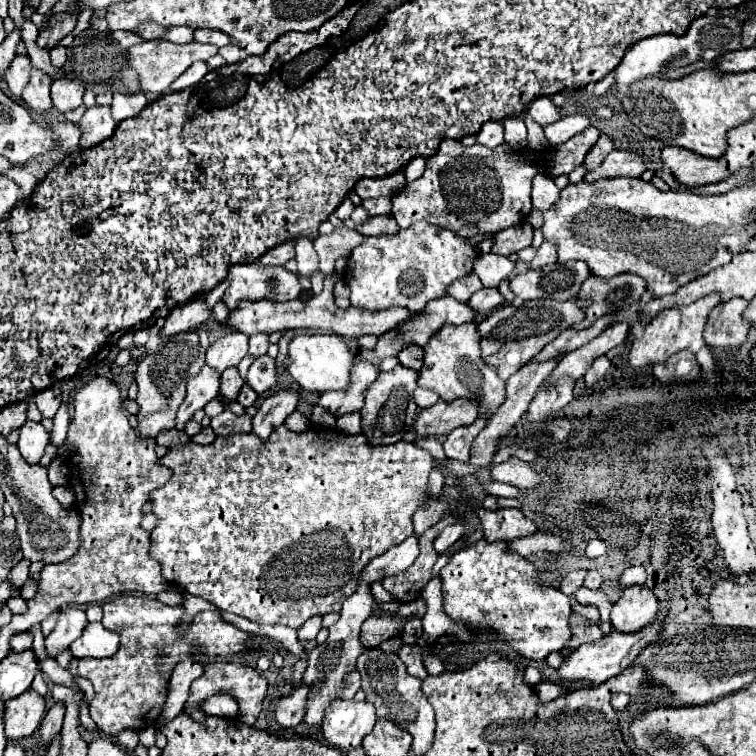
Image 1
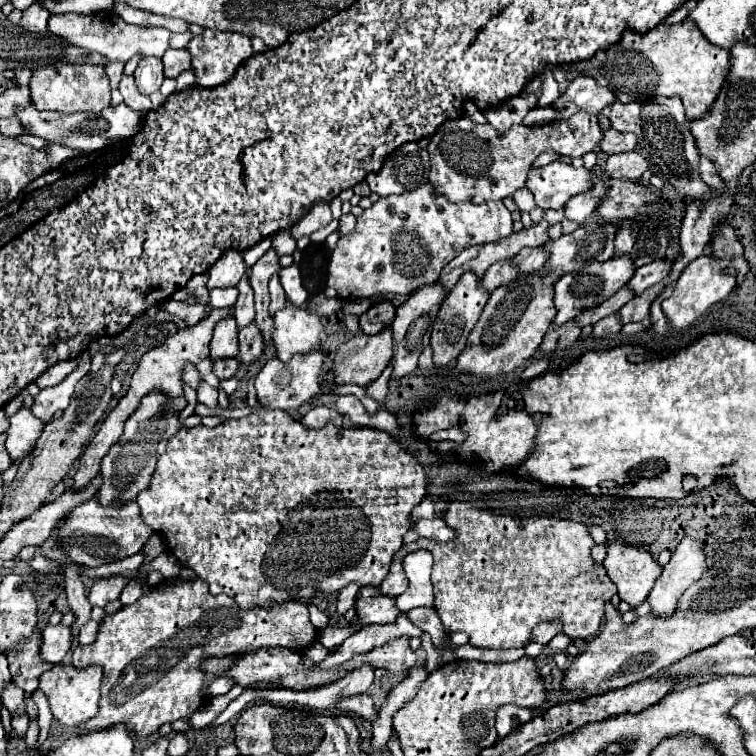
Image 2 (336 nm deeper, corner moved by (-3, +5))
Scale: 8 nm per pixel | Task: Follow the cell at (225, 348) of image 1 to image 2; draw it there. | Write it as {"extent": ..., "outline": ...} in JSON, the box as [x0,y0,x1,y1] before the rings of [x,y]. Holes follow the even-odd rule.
{"extent":[235,277,255,329],"outline":[[[247,277],[243,281],[239,281],[237,285],[239,289],[239,299],[235,303],[235,319],[239,329],[243,329],[245,325],[249,325],[255,319],[255,309],[253,309],[253,289],[247,281]]]}

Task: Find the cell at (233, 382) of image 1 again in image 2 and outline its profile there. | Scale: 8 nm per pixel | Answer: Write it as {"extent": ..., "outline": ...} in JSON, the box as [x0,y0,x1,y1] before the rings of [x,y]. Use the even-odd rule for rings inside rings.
{"extent":[239,321,265,363],"outline":[[[255,321],[239,331],[239,359],[243,363],[253,363],[255,359],[259,359],[263,353],[263,347],[265,347],[263,335],[255,325]]]}

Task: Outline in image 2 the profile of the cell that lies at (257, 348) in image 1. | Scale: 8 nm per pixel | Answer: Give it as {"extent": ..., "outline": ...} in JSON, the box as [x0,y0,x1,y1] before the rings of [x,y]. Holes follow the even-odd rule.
{"extent":[269,273,285,313],"outline":[[[275,273],[269,281],[269,297],[271,297],[271,305],[269,305],[269,311],[275,313],[277,309],[281,309],[285,305],[285,291],[279,283],[279,275]]]}

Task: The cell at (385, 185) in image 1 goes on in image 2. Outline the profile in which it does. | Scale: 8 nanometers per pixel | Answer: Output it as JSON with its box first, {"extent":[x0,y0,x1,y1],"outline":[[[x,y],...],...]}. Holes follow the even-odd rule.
{"extent":[365,141,431,197],"outline":[[[407,141],[387,155],[387,161],[379,173],[369,173],[365,177],[371,191],[381,197],[417,189],[429,181],[431,161],[427,149],[421,149],[415,141]]]}

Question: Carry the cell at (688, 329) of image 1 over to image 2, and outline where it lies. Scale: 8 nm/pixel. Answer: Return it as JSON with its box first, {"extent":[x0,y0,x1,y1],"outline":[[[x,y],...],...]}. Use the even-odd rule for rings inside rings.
{"extent":[663,257,735,329],"outline":[[[697,257],[693,259],[679,275],[679,279],[675,281],[675,293],[665,299],[663,305],[663,313],[667,315],[667,319],[671,321],[671,325],[675,329],[685,329],[689,327],[697,317],[701,317],[713,303],[721,301],[723,297],[727,297],[733,287],[735,287],[735,275],[725,273],[727,267],[731,265],[729,259],[713,259],[713,257]]]}

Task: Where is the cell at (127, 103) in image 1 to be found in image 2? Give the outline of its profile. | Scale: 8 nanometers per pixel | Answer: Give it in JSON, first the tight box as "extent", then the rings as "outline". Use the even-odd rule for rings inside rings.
{"extent":[133,57,165,95],"outline":[[[143,57],[133,75],[135,75],[135,83],[137,83],[139,91],[143,95],[151,95],[161,87],[161,83],[165,79],[163,63],[159,57]]]}

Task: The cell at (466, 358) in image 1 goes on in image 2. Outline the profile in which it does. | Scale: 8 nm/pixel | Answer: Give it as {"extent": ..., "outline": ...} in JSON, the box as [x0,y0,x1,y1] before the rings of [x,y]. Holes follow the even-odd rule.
{"extent":[431,271,489,367],"outline":[[[473,271],[463,273],[461,279],[457,281],[457,285],[451,289],[447,301],[443,301],[439,315],[433,323],[431,345],[433,345],[433,363],[437,367],[445,367],[459,357],[459,353],[463,351],[463,345],[467,341],[467,333],[471,333],[471,329],[475,327],[475,321],[479,319],[479,313],[483,311],[487,299],[489,299],[489,291],[481,285],[477,275]]]}

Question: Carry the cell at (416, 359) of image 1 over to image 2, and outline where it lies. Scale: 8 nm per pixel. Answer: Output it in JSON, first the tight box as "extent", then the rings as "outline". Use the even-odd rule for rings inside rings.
{"extent":[359,301,395,333],"outline":[[[381,301],[371,305],[361,317],[359,317],[359,327],[363,333],[379,333],[385,325],[389,325],[395,317],[395,307],[389,301]]]}

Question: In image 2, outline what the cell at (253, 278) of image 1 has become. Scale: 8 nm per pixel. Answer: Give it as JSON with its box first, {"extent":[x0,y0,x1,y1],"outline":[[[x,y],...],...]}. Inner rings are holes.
{"extent":[279,265,307,305],"outline":[[[291,265],[291,267],[285,267],[279,271],[281,275],[281,285],[287,293],[287,299],[293,303],[293,305],[303,305],[307,301],[307,291],[301,283],[301,273],[299,273],[299,267],[297,265]]]}

